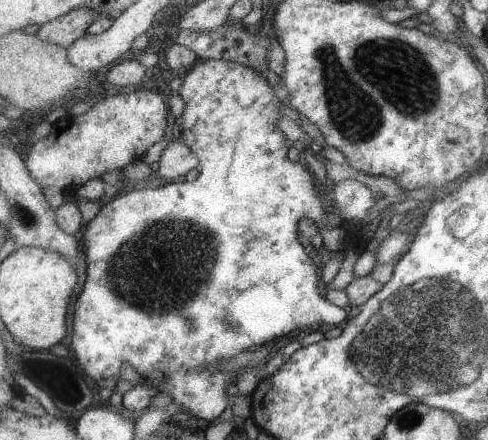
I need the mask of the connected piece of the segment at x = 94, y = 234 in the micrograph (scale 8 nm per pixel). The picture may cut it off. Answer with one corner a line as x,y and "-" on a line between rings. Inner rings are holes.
205,60
197,63
188,71
179,94
185,101
184,113
179,118
179,139
190,145
200,157
202,171
195,181
173,181
160,189
152,189
148,186
145,188
139,187
138,190
133,190
124,197
116,197
102,206
101,211
89,221
81,238
83,252
87,257
88,269
86,283
79,297
75,313
77,321
75,321
73,349
77,351
80,364
84,367
93,383
101,381
101,379
109,379
109,377
119,377
121,371
129,365
129,367
135,368
141,377
147,379
147,385
155,387
158,392
170,395
173,401
185,412
197,416
205,424
210,424
217,422
229,407
230,399
227,391
229,391
229,387
233,383
237,385
239,371
223,374
223,371
218,371
215,368
201,368
200,366
207,365
207,363
209,365
217,365
223,359
233,359
233,357
237,357
243,351
251,351
251,349
255,348
255,345
271,343
271,337
275,337
275,339
277,337
285,337
285,334
293,333
293,331
297,331
301,327
317,328
323,323
329,323
329,325
337,327
344,326
347,323
349,311
331,303
325,293
319,293
317,283
319,283
321,277
319,277
317,265
311,261
311,257
305,251
305,245
299,239
299,235
303,234
299,225
301,225
301,219
307,218
315,221
315,225
319,225
319,229
321,229
323,245
334,252
343,251
349,246
347,239
349,239
350,234
342,226
336,228
331,227
331,225
328,226
327,209
325,209
325,203
317,192
321,178
313,174
305,164
300,161
294,162
290,158
291,146
287,143
287,136
277,125
277,121
283,119
284,116
281,112
283,103
279,95
277,95
277,90
273,89
270,80
261,71
247,69
245,65
234,61
-
175,255
177,255
177,287
175,289
177,289
177,297
179,297
177,299
179,307
177,307
177,313
175,313
175,329
173,329
173,267
175,267
-
191,319
197,323
193,333
191,333
191,325
189,325

